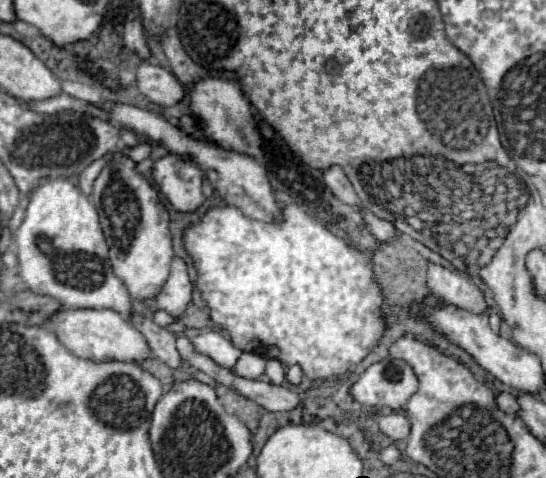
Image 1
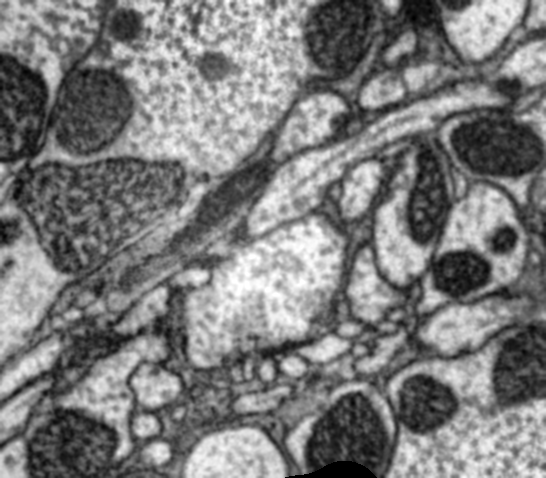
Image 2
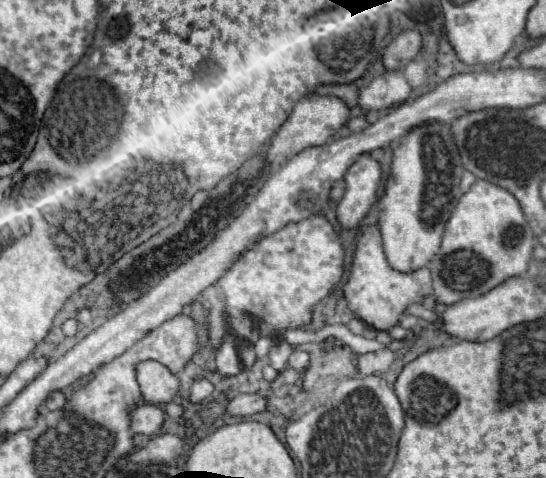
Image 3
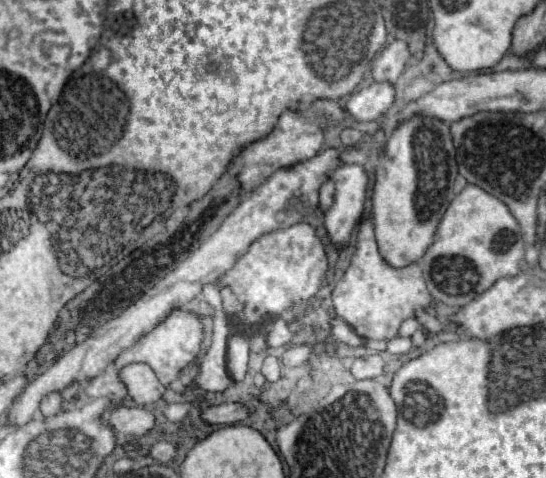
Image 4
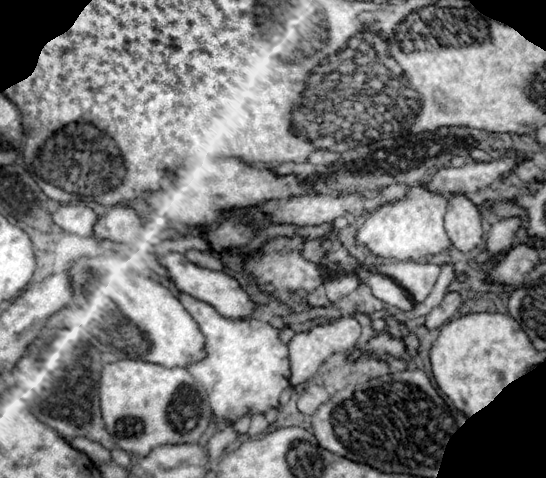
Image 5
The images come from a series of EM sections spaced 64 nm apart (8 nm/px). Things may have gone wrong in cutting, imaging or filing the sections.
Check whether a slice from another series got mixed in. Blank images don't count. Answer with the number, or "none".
none

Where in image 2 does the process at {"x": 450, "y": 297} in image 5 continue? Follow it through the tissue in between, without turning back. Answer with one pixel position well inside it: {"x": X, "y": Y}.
{"x": 268, "y": 401}

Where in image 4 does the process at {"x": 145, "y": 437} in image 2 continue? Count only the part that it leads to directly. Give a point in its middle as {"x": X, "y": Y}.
{"x": 134, "y": 421}

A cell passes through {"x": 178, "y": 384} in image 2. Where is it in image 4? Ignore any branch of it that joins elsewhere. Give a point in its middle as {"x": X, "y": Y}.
{"x": 142, "y": 383}

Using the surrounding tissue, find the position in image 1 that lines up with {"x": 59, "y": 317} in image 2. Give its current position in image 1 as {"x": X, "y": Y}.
{"x": 486, "y": 317}

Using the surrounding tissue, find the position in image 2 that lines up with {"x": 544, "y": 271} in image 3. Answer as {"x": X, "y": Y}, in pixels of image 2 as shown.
{"x": 537, "y": 275}

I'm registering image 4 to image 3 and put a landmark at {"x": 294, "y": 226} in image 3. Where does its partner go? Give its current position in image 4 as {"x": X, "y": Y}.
{"x": 287, "y": 230}

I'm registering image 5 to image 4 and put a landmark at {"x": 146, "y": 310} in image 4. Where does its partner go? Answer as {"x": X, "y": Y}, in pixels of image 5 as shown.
{"x": 401, "y": 189}

